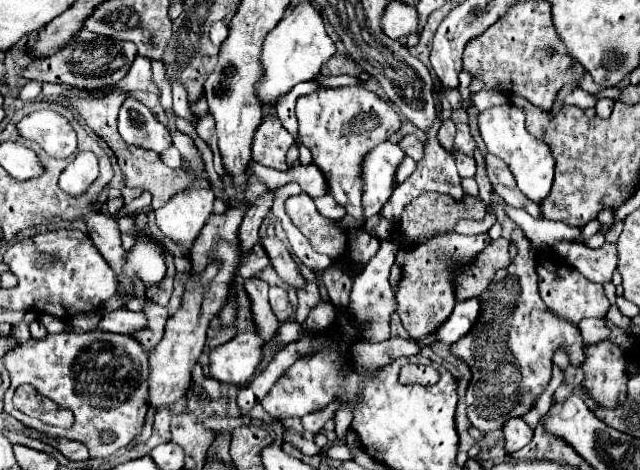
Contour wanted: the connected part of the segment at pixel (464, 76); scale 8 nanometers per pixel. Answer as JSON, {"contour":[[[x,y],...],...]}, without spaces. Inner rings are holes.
{"contour":[[[462,69],[458,75],[458,79],[459,79],[458,90],[461,93],[463,101],[467,101],[471,97],[471,94],[469,94],[469,90],[467,90],[468,89],[467,85],[470,84],[472,76],[469,72]]]}

